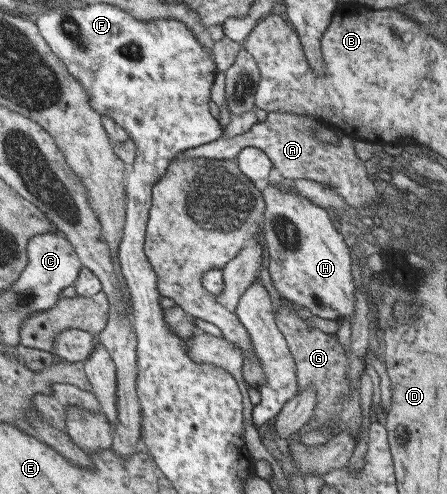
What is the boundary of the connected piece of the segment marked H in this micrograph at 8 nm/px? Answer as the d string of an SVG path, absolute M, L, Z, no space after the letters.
M263 184L265 200L265 224L262 233L265 238L265 246L269 253L272 268L269 274L272 276L275 290L282 298L300 305L317 317L341 321L345 316L353 314L353 278L351 278L351 260L347 245L343 242L342 234L333 228L329 216L320 206L313 206L307 197L300 195L293 189L282 189L277 185Z

